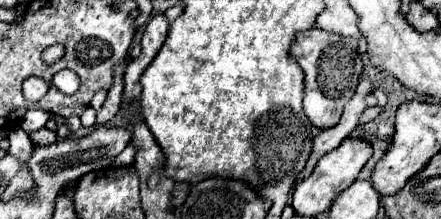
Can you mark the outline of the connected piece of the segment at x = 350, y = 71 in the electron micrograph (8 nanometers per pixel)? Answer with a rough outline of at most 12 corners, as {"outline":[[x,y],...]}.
{"outline":[[318,27],[296,35],[304,113],[330,129],[352,99],[356,39]]}

